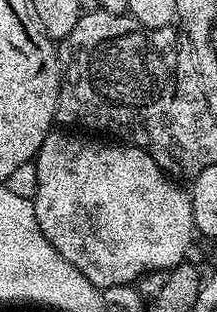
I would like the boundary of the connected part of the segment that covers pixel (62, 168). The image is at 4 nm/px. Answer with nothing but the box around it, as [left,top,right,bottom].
[33,131,195,290]

